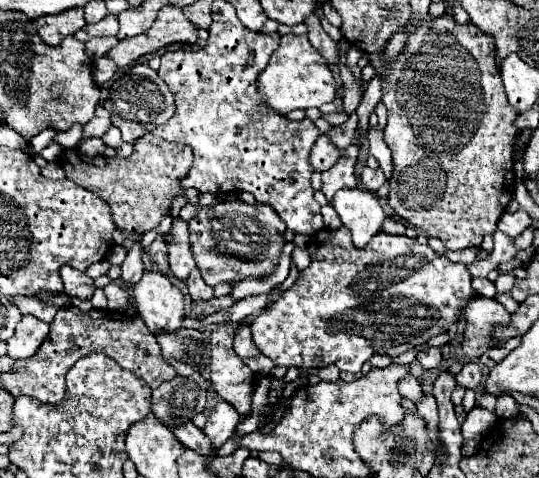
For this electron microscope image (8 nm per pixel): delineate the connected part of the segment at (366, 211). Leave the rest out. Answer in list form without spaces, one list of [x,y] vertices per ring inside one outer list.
[[[343,188],[333,196],[331,206],[351,230],[357,248],[363,248],[377,232],[381,232],[385,214],[373,192],[363,188]]]

